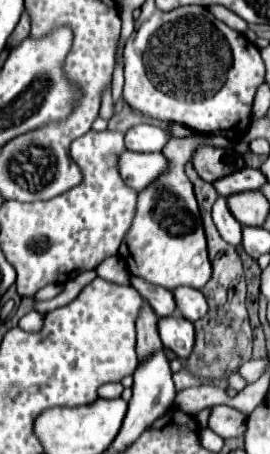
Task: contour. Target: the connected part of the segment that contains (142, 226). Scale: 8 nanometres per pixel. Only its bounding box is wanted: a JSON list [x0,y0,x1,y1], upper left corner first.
[118,135,230,291]

